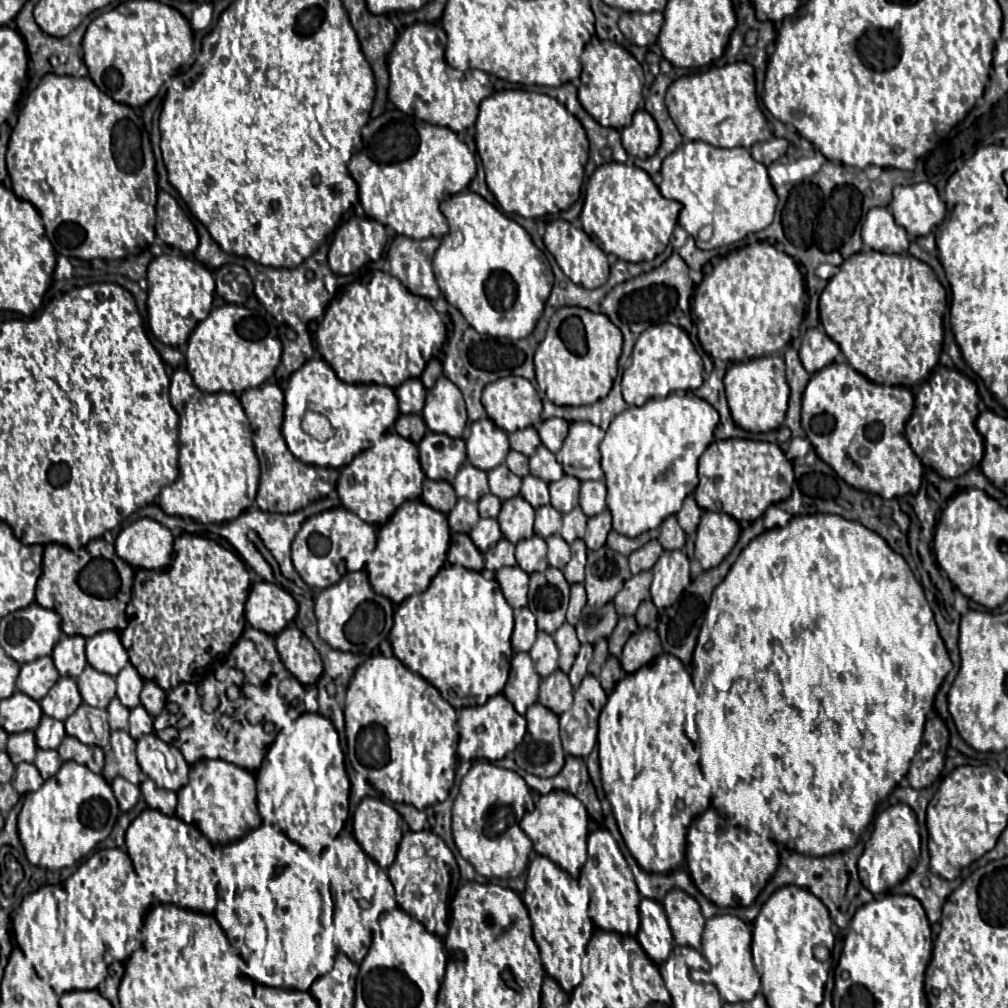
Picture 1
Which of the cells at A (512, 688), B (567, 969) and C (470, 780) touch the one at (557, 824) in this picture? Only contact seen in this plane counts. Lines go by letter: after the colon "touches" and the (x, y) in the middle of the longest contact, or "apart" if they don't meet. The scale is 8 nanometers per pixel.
A: apart
B: touches (560, 866)
C: touches (522, 818)

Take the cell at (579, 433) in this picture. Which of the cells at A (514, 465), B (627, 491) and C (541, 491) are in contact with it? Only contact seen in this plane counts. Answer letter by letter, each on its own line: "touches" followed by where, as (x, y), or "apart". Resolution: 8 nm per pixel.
A: apart
B: touches (600, 455)
C: apart

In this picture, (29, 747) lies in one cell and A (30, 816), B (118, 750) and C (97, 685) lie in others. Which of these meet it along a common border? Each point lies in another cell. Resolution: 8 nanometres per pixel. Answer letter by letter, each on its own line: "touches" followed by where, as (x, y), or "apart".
A: apart
B: apart
C: apart

